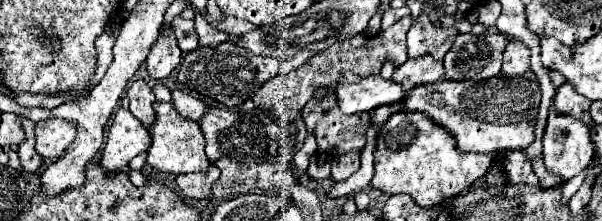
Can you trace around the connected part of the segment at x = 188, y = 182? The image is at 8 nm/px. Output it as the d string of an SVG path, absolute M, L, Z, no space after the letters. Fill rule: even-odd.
M210 164L208 172L204 176L176 176L176 184L178 184L178 190L184 198L202 200L202 198L212 196L210 188L216 178L220 178L220 170L214 164Z

